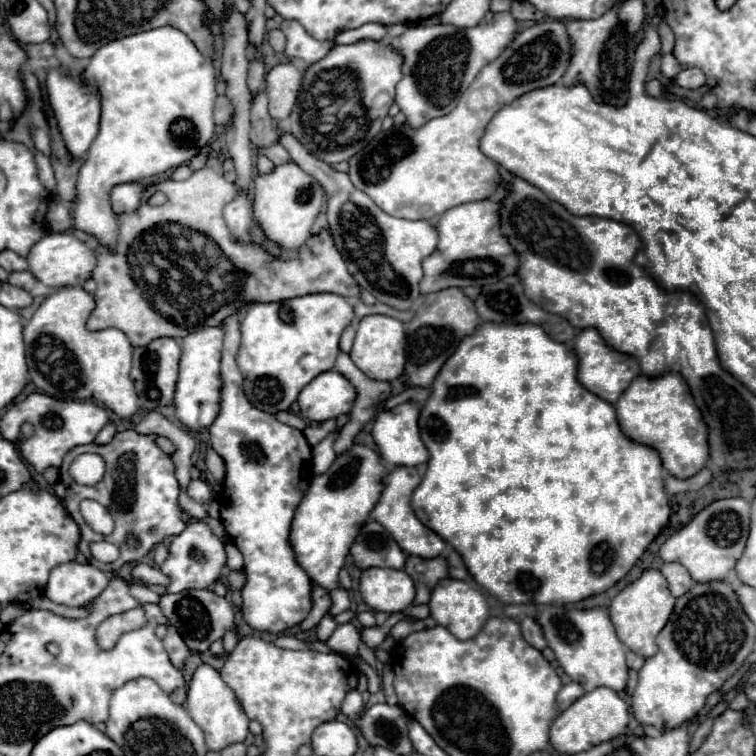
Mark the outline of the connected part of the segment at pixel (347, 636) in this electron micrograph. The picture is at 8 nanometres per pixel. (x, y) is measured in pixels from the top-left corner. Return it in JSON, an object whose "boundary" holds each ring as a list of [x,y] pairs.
{"boundary":[[[352,623],[338,625],[338,629],[326,639],[328,647],[346,655],[358,655],[358,643],[360,643],[360,633]]]}

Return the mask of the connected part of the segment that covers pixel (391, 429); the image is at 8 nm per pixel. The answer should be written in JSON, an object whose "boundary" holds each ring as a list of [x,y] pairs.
{"boundary":[[[406,401],[394,409],[388,411],[380,411],[374,419],[374,427],[372,427],[372,437],[382,453],[382,459],[388,465],[404,465],[404,467],[416,467],[420,463],[428,461],[428,449],[420,439],[420,431],[418,431],[418,415],[420,415],[420,407],[414,401]]]}

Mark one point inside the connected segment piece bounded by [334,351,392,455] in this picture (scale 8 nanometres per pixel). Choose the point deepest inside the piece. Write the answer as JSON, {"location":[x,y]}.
{"location":[369,394]}

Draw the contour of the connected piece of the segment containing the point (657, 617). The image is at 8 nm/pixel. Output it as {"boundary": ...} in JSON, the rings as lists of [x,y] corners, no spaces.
{"boundary":[[[648,569],[642,573],[640,579],[636,579],[634,583],[630,583],[624,591],[620,591],[610,605],[610,619],[616,627],[616,635],[618,639],[636,655],[642,657],[652,657],[654,653],[658,653],[656,647],[656,637],[658,633],[664,629],[666,621],[670,619],[670,613],[674,609],[674,597],[670,595],[668,583],[664,579],[664,575],[656,569]]]}

